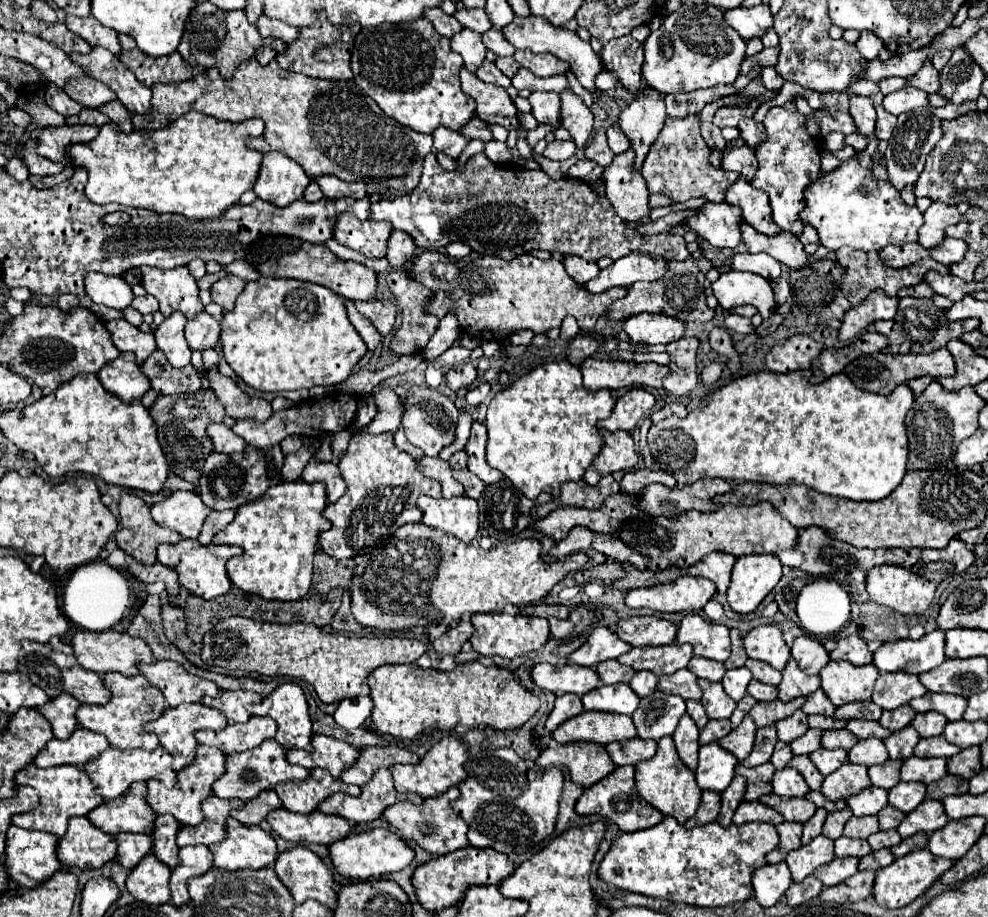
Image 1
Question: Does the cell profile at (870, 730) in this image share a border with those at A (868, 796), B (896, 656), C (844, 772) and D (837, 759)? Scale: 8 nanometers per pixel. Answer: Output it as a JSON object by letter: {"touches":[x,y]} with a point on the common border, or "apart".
{"A":"apart","B":"apart","C":"apart","D":"apart"}

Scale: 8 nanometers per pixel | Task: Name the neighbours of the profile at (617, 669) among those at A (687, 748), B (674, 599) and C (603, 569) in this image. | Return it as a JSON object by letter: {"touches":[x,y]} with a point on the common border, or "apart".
{"A":"apart","B":"apart","C":"apart"}

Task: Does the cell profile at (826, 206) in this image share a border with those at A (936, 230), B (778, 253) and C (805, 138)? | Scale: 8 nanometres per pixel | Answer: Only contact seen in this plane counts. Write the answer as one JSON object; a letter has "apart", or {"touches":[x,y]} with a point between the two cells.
{"A":{"touches":[920,227]},"B":{"touches":[825,247]},"C":{"touches":[804,199]}}

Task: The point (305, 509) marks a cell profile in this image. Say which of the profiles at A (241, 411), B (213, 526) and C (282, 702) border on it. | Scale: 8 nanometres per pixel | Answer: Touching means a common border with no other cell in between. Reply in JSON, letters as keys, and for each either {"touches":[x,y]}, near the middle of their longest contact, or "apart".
{"A":"apart","B":{"touches":[226,526]},"C":"apart"}

